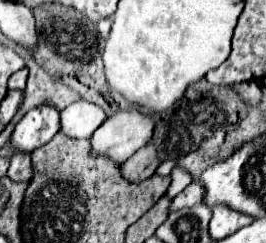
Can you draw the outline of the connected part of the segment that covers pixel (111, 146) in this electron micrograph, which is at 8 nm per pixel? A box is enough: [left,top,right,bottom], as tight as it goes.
[92,109,156,163]

